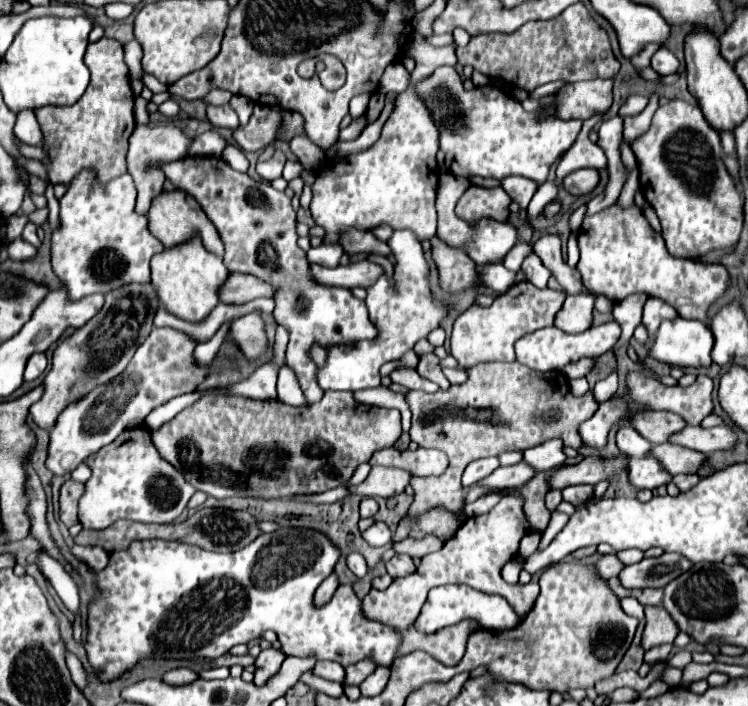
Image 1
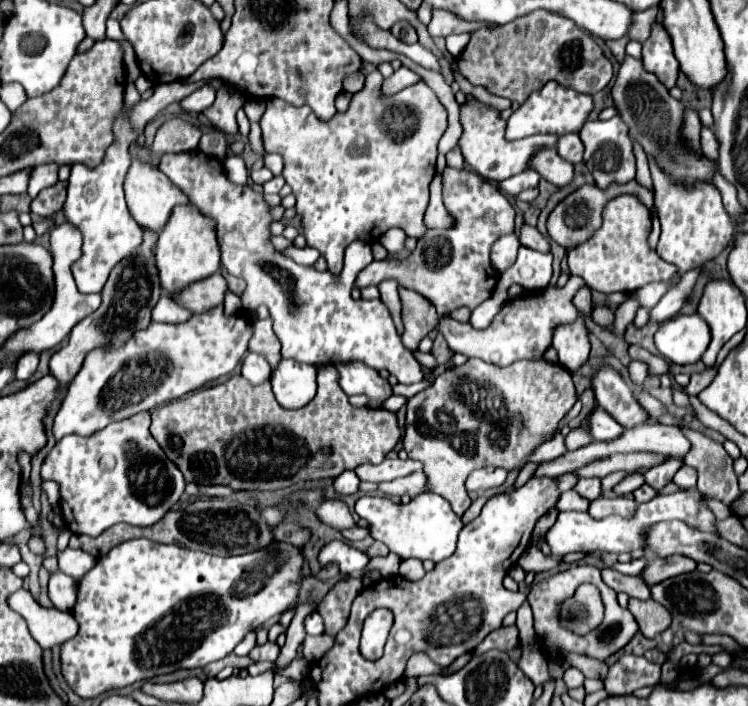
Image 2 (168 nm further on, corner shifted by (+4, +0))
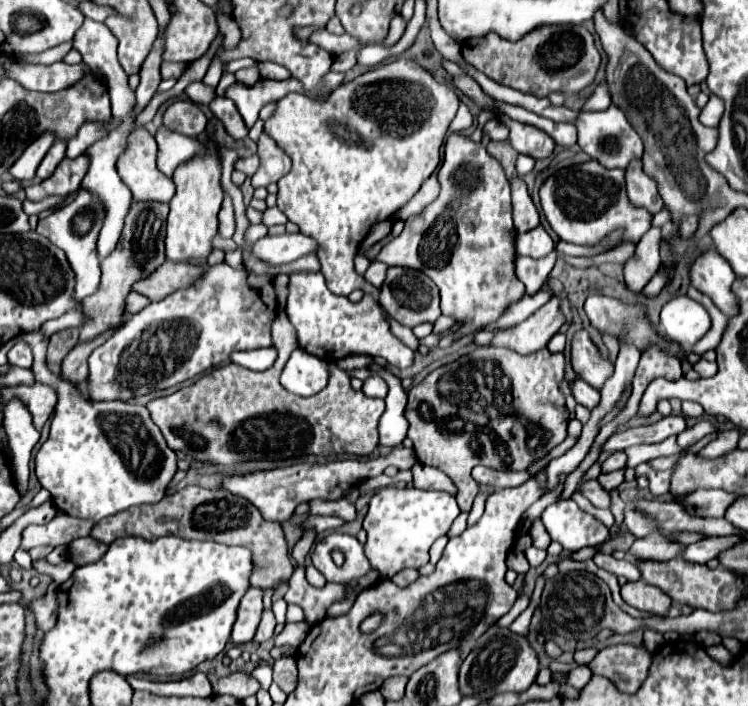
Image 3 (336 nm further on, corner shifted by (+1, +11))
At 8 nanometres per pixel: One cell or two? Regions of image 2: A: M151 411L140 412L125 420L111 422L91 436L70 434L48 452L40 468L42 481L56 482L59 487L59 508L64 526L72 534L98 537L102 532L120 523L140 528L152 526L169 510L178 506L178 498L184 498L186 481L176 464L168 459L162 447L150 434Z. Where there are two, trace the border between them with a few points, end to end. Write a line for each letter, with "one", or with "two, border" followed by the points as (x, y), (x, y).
A: one

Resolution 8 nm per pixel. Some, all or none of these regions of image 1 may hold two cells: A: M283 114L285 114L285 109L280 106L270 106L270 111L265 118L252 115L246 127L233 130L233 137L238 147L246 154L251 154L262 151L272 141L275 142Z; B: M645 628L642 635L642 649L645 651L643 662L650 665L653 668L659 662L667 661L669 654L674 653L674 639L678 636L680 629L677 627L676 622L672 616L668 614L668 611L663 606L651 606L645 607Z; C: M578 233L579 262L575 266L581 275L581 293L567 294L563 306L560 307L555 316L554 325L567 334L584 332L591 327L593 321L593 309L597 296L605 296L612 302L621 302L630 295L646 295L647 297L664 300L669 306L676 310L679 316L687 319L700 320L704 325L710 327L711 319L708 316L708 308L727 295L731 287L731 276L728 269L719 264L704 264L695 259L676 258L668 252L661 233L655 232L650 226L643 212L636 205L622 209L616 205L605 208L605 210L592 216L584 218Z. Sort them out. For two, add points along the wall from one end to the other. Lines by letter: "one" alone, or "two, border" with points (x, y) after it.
A: one
B: two, border (672, 645), (657, 645), (645, 651)
C: one

